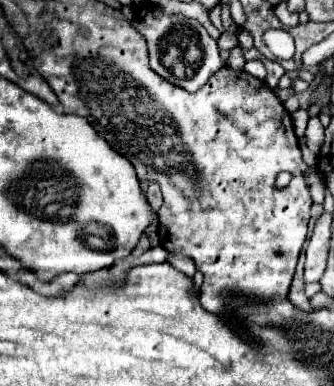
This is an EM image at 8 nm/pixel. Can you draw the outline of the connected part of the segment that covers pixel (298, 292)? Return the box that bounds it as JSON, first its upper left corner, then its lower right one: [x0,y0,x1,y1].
[289,252,313,312]

